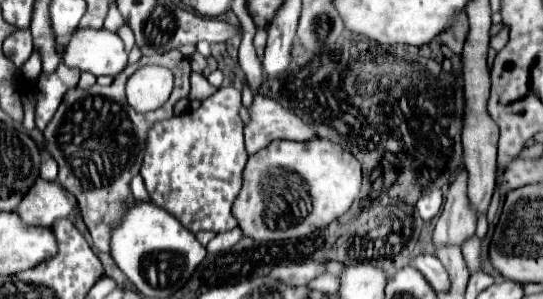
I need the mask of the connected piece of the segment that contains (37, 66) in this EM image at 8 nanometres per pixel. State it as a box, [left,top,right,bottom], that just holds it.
[21,52,42,82]

